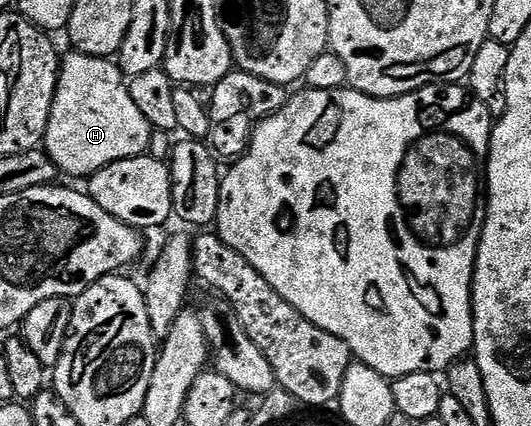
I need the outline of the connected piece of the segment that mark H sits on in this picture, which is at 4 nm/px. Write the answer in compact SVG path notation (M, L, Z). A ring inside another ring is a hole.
M74 49L68 50L68 52L68 55L64 54L62 56L59 64L59 80L57 81L57 89L53 97L53 109L49 113L49 125L47 126L47 132L42 142L42 146L45 148L49 158L55 163L55 166L59 168L64 176L83 175L82 177L90 177L96 171L100 171L101 168L113 161L121 161L129 157L148 154L153 128L149 125L149 121L145 121L145 117L141 117L141 109L137 109L137 104L134 103L133 97L129 97L129 89L127 88L128 80L125 78L123 72L119 70L118 66L110 58L98 55L86 55Z

